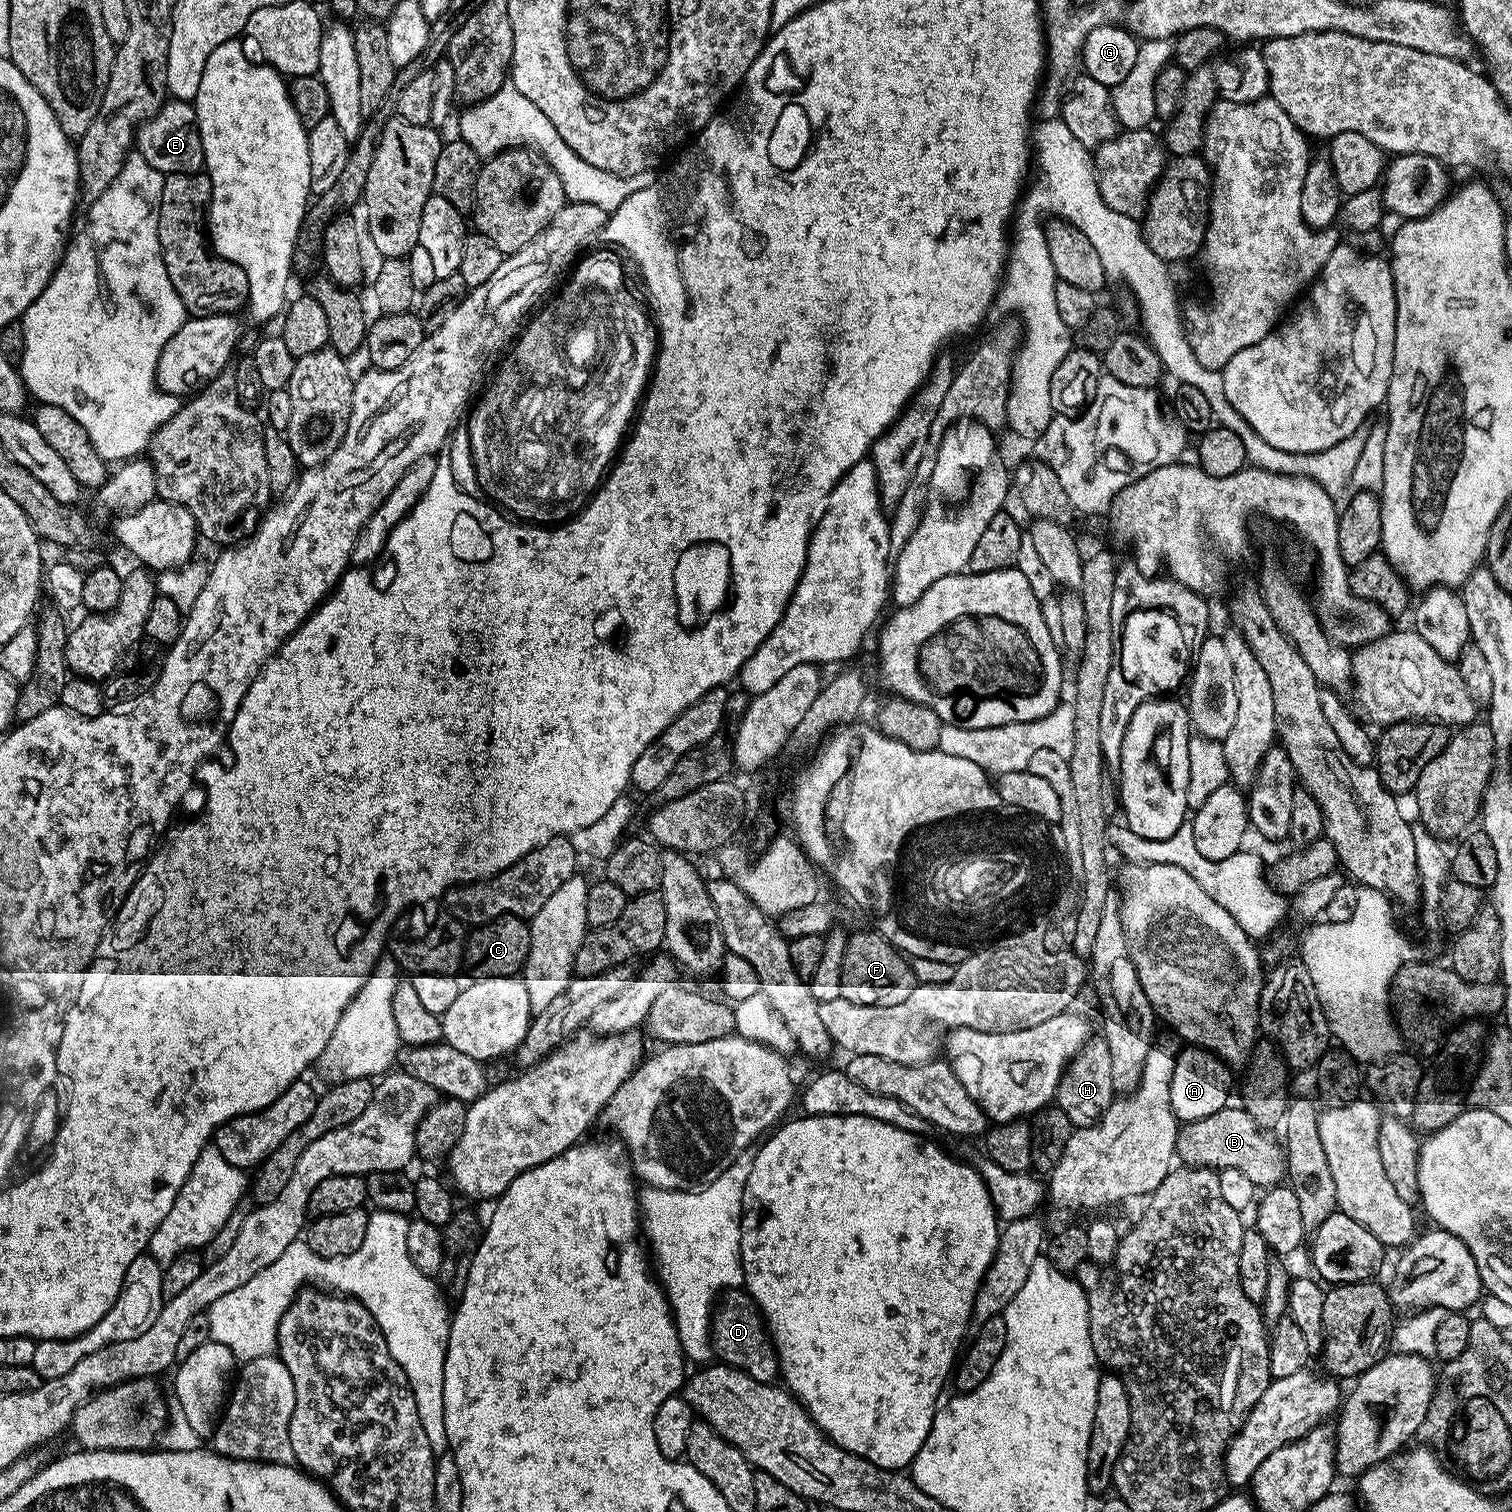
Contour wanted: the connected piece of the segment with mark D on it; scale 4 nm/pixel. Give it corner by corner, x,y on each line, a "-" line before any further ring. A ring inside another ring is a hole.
729,1290
719,1297
712,1313
712,1347
715,1355
730,1368
745,1372
763,1384
773,1383
780,1371
780,1361
776,1358
776,1349
771,1339
766,1338
766,1325
760,1308
752,1301
752,1297
744,1290

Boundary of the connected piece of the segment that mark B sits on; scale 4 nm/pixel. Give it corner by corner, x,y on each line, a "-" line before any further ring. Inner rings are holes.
1227,1106
1181,1127
1176,1135
1176,1156
1185,1167
1240,1169
1255,1187
1277,1187
1287,1175
1287,1157
1281,1143
1271,1136
1259,1129
1243,1108

